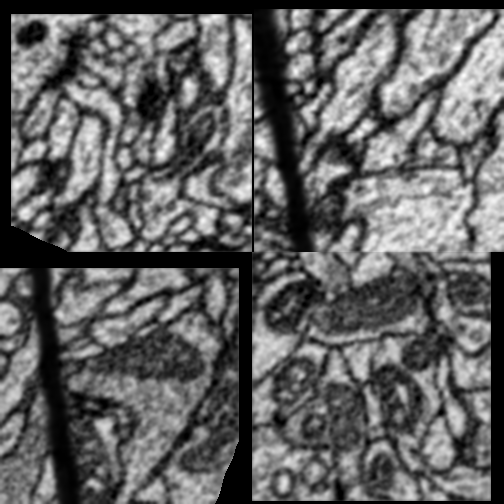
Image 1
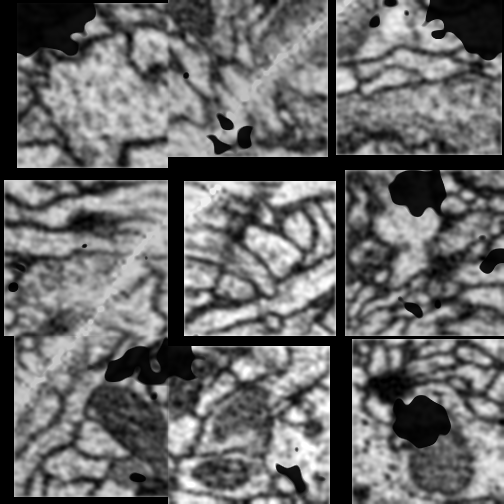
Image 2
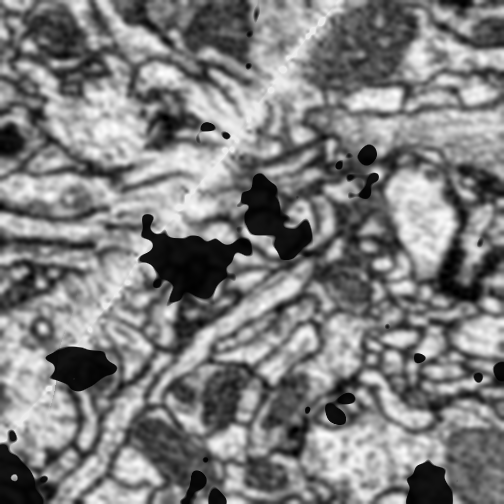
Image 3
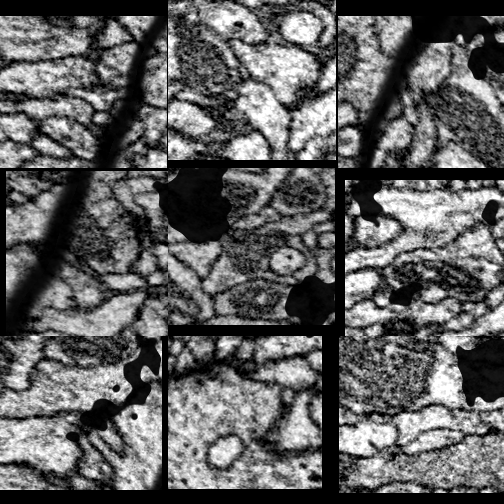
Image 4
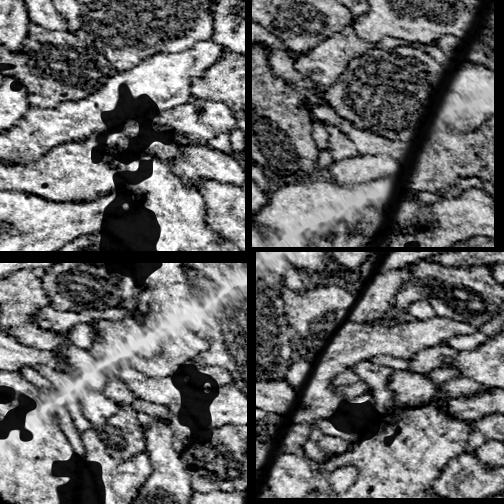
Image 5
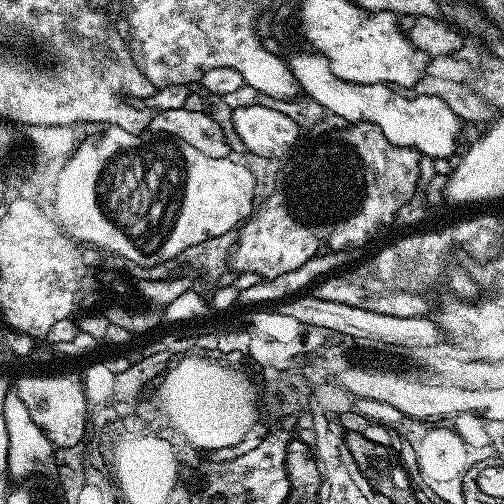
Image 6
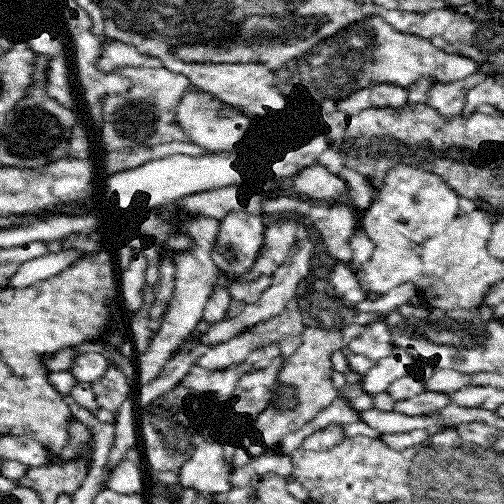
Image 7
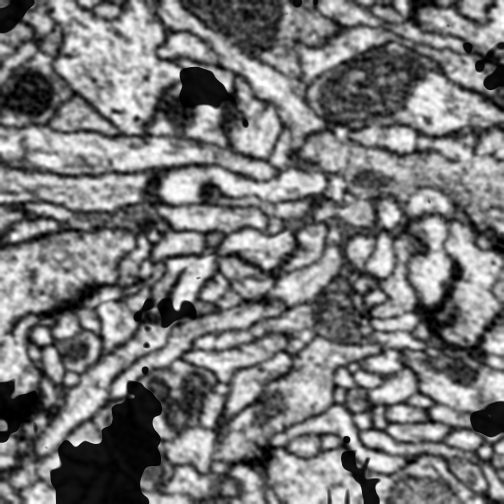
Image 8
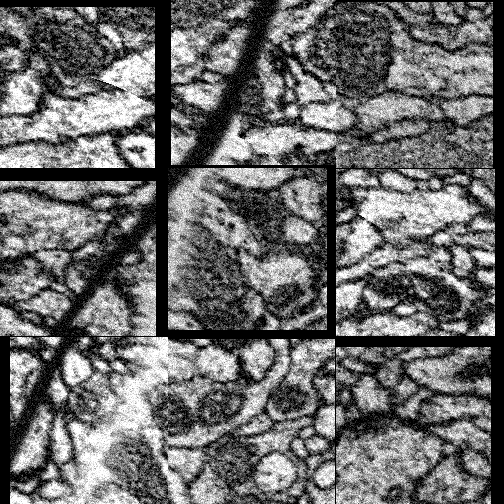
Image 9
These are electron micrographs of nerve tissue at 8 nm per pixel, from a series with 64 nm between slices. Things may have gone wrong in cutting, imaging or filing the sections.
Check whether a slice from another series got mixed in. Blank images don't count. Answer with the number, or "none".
6

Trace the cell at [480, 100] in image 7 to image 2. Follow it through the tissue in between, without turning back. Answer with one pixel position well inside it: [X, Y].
[432, 69]

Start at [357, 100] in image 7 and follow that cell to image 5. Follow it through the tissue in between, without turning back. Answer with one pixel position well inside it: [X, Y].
[353, 170]

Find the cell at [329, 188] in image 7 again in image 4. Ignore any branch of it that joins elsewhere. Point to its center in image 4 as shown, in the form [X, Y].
[373, 232]

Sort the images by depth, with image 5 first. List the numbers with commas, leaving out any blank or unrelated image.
5, 9, 4, 1, 2, 3, 8, 7

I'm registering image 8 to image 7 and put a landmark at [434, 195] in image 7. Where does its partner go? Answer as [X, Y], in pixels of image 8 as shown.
[455, 227]

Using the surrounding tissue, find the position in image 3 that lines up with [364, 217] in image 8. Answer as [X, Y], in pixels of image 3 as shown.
[344, 188]

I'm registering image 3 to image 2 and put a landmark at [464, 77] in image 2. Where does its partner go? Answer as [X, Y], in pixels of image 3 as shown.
[501, 101]

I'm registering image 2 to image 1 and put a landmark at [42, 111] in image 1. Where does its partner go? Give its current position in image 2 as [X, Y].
[440, 365]

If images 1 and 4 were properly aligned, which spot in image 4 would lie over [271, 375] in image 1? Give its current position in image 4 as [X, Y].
[259, 316]

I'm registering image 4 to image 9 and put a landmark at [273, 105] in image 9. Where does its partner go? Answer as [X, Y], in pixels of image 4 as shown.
[134, 268]

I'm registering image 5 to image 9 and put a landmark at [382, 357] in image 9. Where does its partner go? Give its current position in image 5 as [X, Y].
[406, 350]

